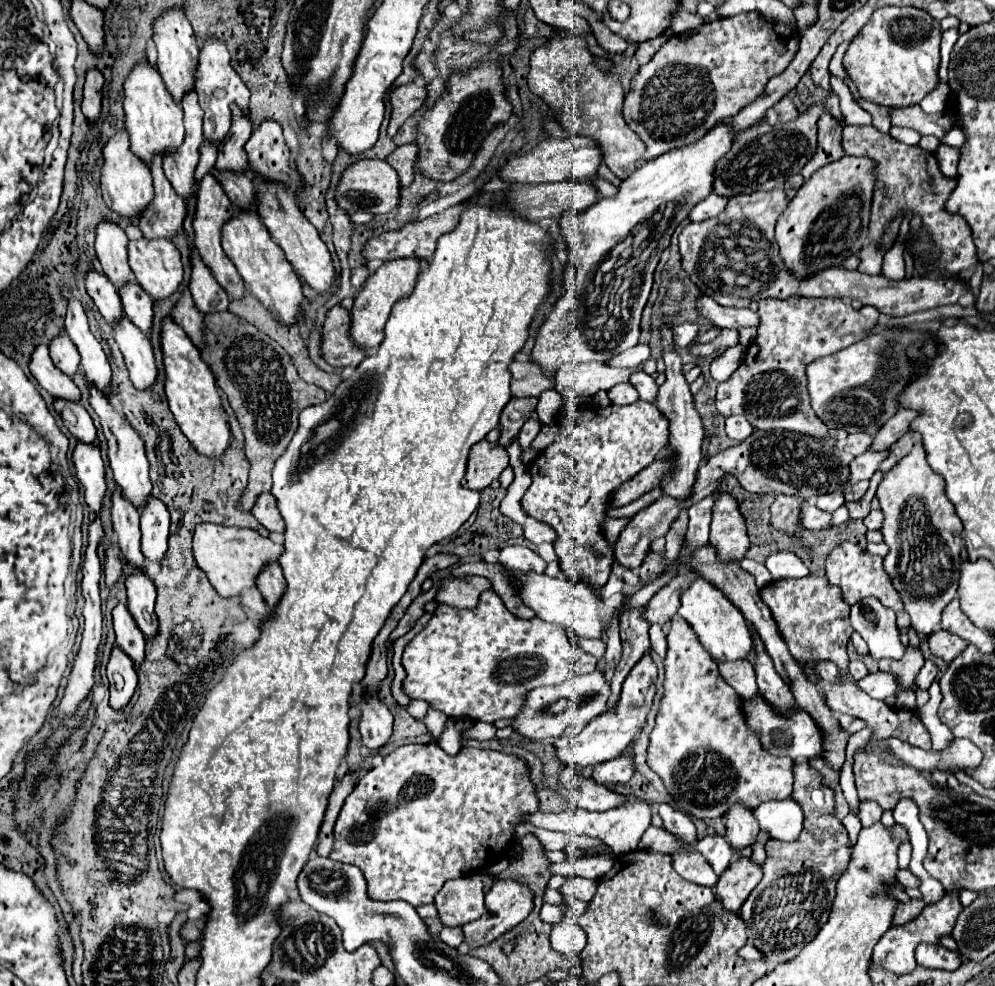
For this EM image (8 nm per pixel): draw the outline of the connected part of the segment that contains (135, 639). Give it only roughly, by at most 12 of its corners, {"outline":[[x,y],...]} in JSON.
{"outline":[[126,604],[112,610],[116,644],[138,668],[144,662],[144,634]]}

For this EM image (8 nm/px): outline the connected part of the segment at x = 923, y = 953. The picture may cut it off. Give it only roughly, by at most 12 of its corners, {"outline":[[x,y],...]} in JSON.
{"outline":[[932,944],[916,948],[922,968],[956,970],[956,952]]}

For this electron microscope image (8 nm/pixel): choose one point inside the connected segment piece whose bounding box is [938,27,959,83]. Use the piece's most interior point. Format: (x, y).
(949, 37)

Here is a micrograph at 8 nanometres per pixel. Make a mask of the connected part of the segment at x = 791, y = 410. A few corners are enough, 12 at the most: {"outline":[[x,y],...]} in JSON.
{"outline":[[842,300],[758,302],[758,336],[718,384],[722,416],[834,442],[806,366],[868,336]]}

